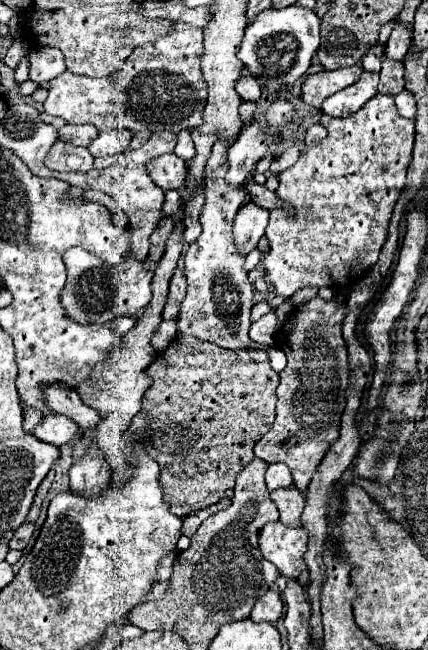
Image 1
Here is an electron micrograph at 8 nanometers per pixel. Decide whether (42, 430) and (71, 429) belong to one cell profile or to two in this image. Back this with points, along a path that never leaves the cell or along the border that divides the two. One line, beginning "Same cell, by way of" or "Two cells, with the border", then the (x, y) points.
Same cell, by way of (56, 438)

